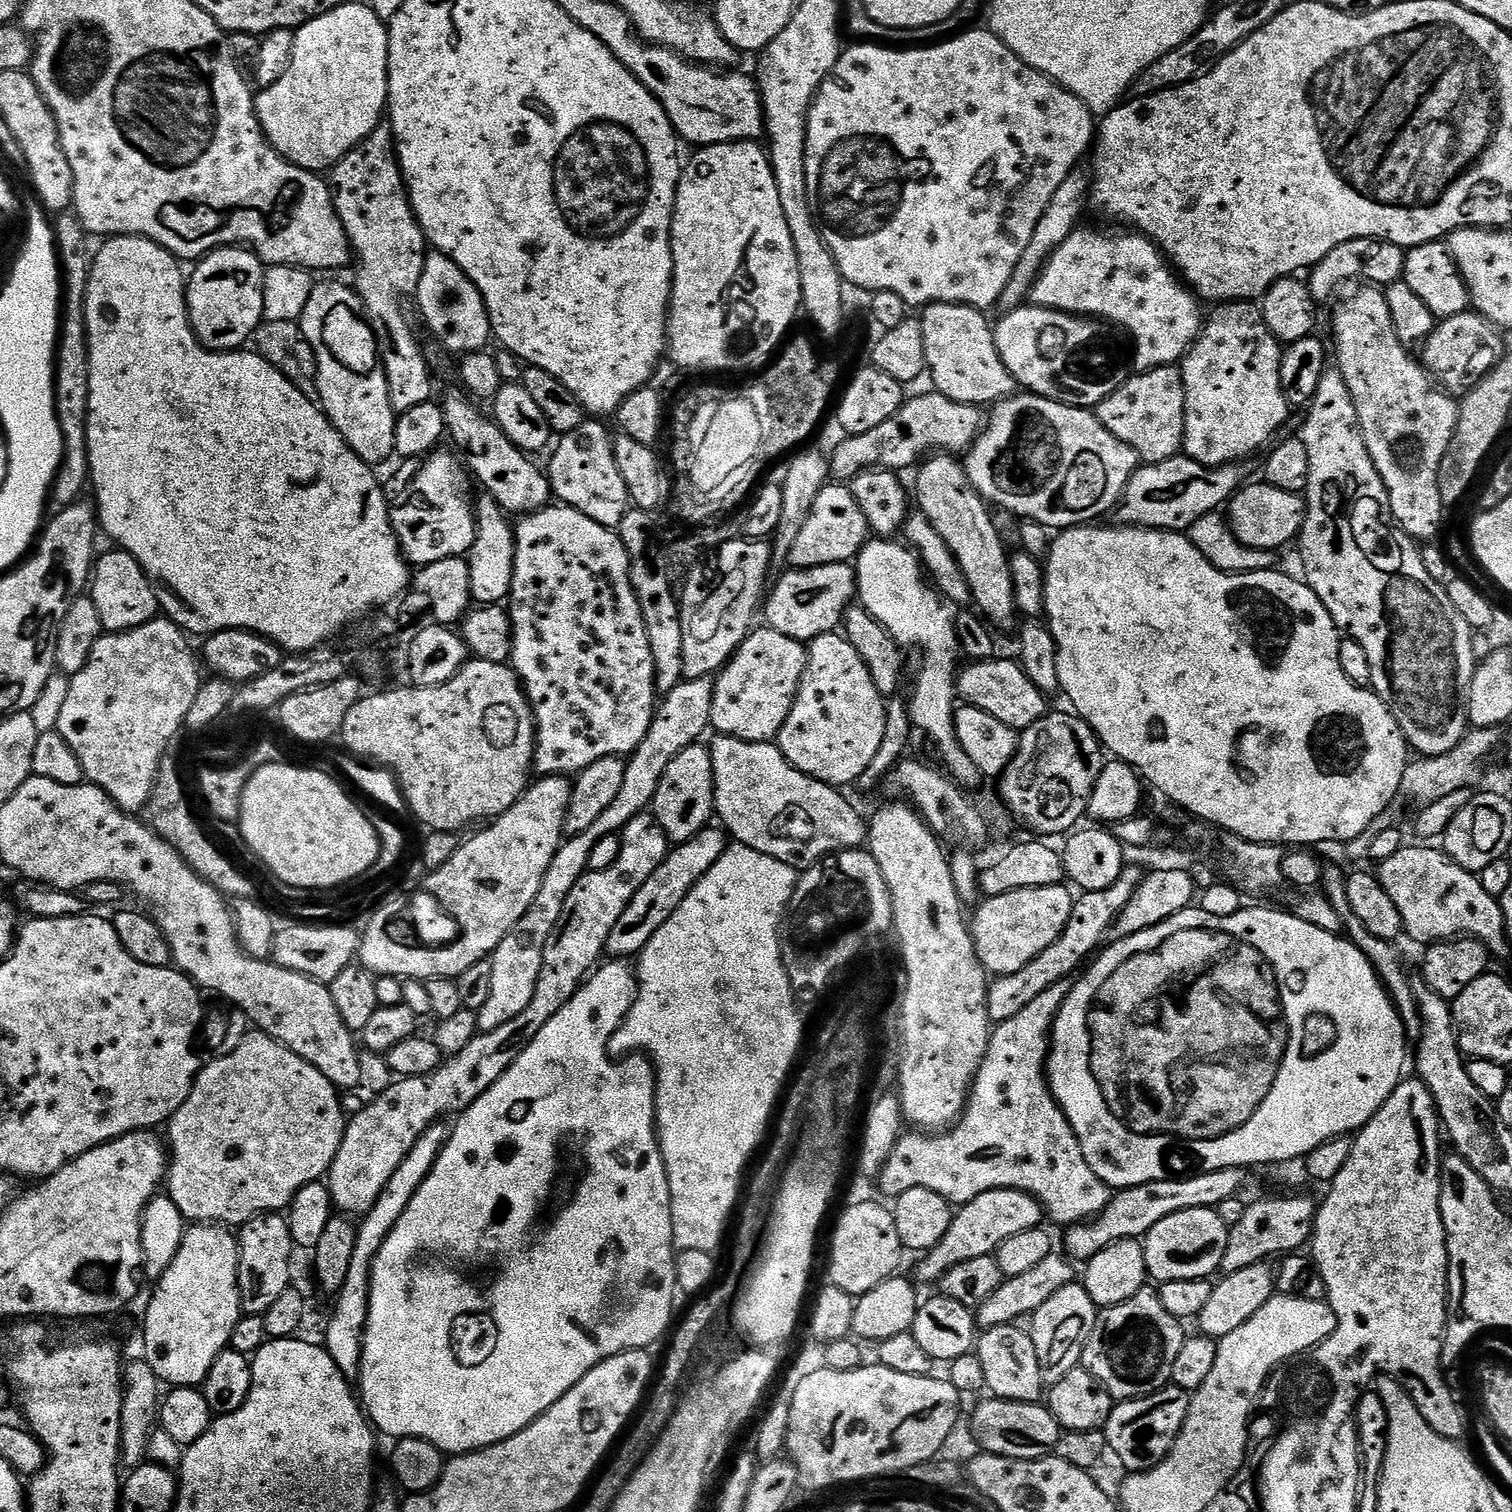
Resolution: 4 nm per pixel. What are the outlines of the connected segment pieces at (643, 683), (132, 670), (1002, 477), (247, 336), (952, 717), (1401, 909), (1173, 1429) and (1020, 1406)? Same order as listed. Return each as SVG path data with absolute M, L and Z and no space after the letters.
M549 506L541 508L538 512L529 512L523 517L524 520L514 528L516 538L516 553L512 559L512 590L510 593L510 615L512 617L512 658L510 666L516 671L516 677L519 678L521 686L524 688L525 694L528 695L528 704L532 707L532 716L536 720L536 753L532 755L534 772L537 777L542 776L567 776L575 777L582 770L586 770L586 766L590 766L594 762L598 762L602 758L610 758L618 756L627 758L632 755L634 749L642 742L642 738L646 738L646 730L650 730L650 722L656 717L658 707L658 693L656 691L656 674L654 653L650 646L650 637L647 634L646 623L643 621L642 610L639 609L638 598L631 586L630 568L631 559L628 557L626 546L620 540L619 531L602 526L598 522L594 522L590 518L586 518L586 514L582 514L578 510L567 506Z
M167 618L151 620L129 632L110 632L100 636L98 642L94 642L94 650L90 654L86 666L82 666L82 670L77 676L71 677L69 693L66 702L63 703L55 731L60 732L62 738L66 738L66 743L70 745L70 750L74 750L74 754L78 754L78 762L82 762L85 781L101 788L123 812L140 814L147 809L148 799L156 785L156 776L160 773L160 763L162 758L170 751L168 740L174 739L179 734L180 728L182 732L190 714L190 706L194 706L194 697L198 695L202 683L202 675L200 676L202 664L197 653L196 656L192 653L192 648L188 645L187 639L189 640L189 637L184 629L179 628L173 620Z
M1013 394L991 405L990 419L962 460L972 488L984 501L1010 510L1018 518L1044 524L1049 530L1084 526L1099 521L1096 519L1107 512L1109 515L1141 464L1140 455L1114 438L1095 411L1031 394Z
M229 246L200 257L193 268L186 280L186 295L196 339L212 352L243 349L264 320L264 261L247 246Z
M892 538L869 539L859 556L856 557L854 571L858 600L864 609L895 638L901 649L917 648L924 655L924 661L920 664L920 673L916 676L916 685L913 686L908 701L911 723L917 729L920 727L928 735L929 742L936 747L936 752L940 755L941 762L939 761L939 763L946 775L958 787L973 790L972 788L978 787L980 783L985 783L986 778L978 770L978 766L974 766L974 762L970 762L966 750L962 750L962 742L958 742L956 733L956 709L958 707L956 677L962 664L959 636L956 633L956 618L953 609L949 607L944 597L926 579L926 572L920 563L919 556L911 547L905 546L903 543L895 544L896 542Z
M1405 846L1393 854L1391 858L1379 861L1378 879L1382 890L1390 894L1394 906L1398 906L1398 914L1402 914L1404 923L1403 935L1409 936L1419 946L1439 944L1441 940L1455 940L1460 937L1469 940L1481 940L1493 957L1504 956L1508 952L1510 933L1504 925L1504 911L1500 909L1497 897L1486 894L1479 875L1467 872L1449 858L1447 852L1436 846L1420 846L1424 848L1411 848Z
M1169 1386L1137 1400L1125 1400L1113 1407L1108 1423L1102 1431L1108 1439L1111 1455L1120 1459L1120 1464L1132 1474L1148 1472L1166 1457L1180 1436L1188 1417L1189 1393L1181 1388Z
M987 1399L972 1412L972 1436L981 1453L1015 1460L1040 1460L1055 1453L1062 1429L1043 1403Z

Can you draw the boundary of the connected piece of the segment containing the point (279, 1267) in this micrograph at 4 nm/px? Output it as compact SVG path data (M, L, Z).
M280 1214L256 1216L239 1229L240 1261L238 1262L238 1290L240 1311L245 1316L263 1316L274 1301L292 1283L292 1252L294 1245L287 1219Z

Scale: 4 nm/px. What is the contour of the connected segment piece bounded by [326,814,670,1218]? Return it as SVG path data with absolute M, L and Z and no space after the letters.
M645 814L634 817L624 827L618 862L614 862L614 866L606 870L585 872L578 886L570 890L570 898L566 898L566 906L562 906L562 918L558 918L558 926L546 946L546 954L542 958L542 974L538 978L534 998L530 998L530 1006L526 1006L526 1010L522 1010L518 1018L510 1018L506 1026L498 1026L498 1030L480 1032L470 1042L470 1046L462 1050L462 1054L447 1057L429 1076L405 1076L392 1082L380 1096L376 1099L369 1099L364 1107L345 1123L342 1146L338 1146L338 1154L334 1154L334 1162L328 1167L326 1177L332 1203L337 1213L349 1218L364 1217L374 1206L374 1202L378 1202L378 1194L382 1194L386 1182L390 1182L390 1174L394 1174L394 1170L402 1166L406 1154L414 1150L414 1142L422 1138L424 1131L436 1121L447 1117L447 1112L452 1112L451 1114L463 1112L487 1088L494 1086L494 1082L498 1082L498 1078L502 1078L506 1070L510 1070L510 1066L524 1053L526 1046L530 1046L538 1030L542 1030L542 1026L546 1026L546 1022L550 1022L550 1018L554 1018L554 1014L558 1014L558 1010L562 1010L562 1006L570 1002L570 998L584 983L589 973L597 967L601 959L599 956L605 955L608 939L618 923L618 918L622 918L622 910L626 910L634 894L642 890L642 882L646 882L646 878L650 878L650 874L654 874L654 870L662 866L669 851L670 841L664 835L662 826L658 826L655 816Z

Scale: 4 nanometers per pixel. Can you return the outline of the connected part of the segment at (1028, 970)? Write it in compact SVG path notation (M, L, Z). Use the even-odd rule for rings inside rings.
M1128 866L1118 878L1118 882L1114 882L1114 886L1106 886L1106 890L1080 892L1075 897L1072 906L1072 917L1057 940L1046 950L1042 950L1042 954L1038 954L1038 958L1034 958L1034 962L1026 962L1026 966L1022 966L1022 970L1018 970L1018 974L998 976L989 983L989 1021L993 1025L998 1025L1014 1018L1014 1014L1026 1010L1026 1006L1030 1006L1030 1002L1034 1002L1034 998L1038 998L1038 994L1042 994L1042 990L1050 990L1050 986L1054 986L1059 980L1075 977L1081 971L1085 961L1105 943L1106 937L1112 931L1112 924L1116 921L1116 917L1122 914L1126 902L1130 902L1130 898L1138 890L1141 879L1142 872Z

